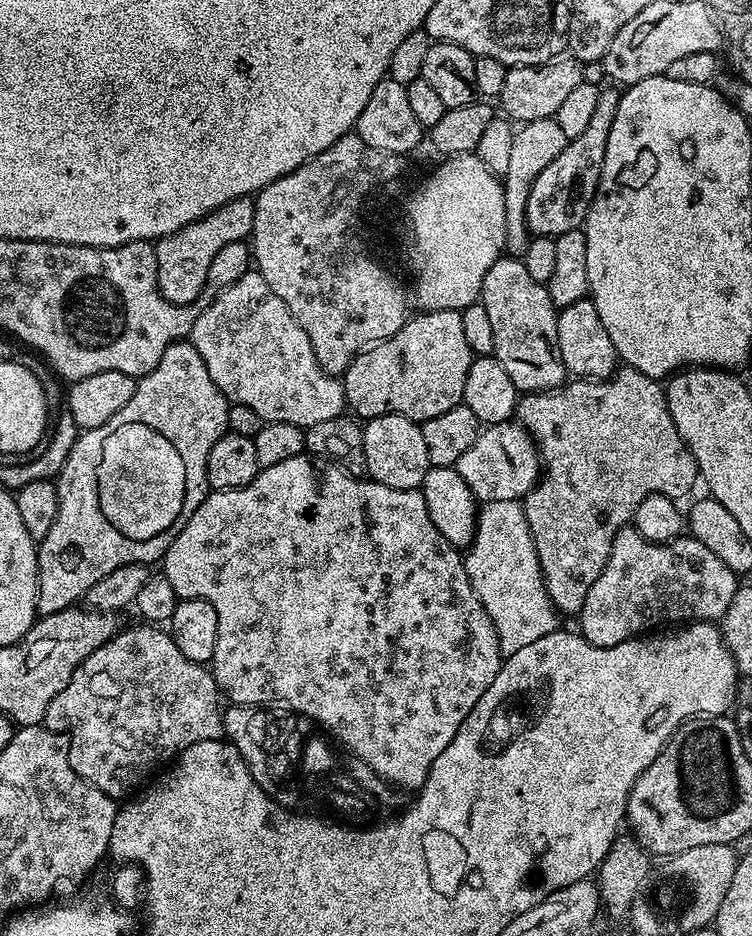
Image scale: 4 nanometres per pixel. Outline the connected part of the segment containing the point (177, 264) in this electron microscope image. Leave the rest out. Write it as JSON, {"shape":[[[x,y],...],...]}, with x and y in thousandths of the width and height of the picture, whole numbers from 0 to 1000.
{"shape":[[[323,209],[301,216],[294,222],[285,224],[281,231],[263,235],[258,239],[249,239],[230,252],[218,252],[206,257],[207,300],[215,316],[231,326],[247,326],[261,321],[278,293],[285,271],[309,256],[334,253],[336,233],[338,217],[331,210]]]}

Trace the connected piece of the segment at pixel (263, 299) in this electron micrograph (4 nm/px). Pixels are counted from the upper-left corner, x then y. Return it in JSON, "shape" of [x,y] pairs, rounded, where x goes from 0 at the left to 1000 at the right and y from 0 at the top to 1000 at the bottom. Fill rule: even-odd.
{"shape":[[[331,288],[316,301],[301,306],[263,335],[253,365],[269,378],[269,387],[274,387],[293,420],[309,432],[332,434],[354,451],[386,451],[408,459],[459,439],[456,409],[423,391],[407,353],[391,344],[380,323],[354,306],[346,291]]]}

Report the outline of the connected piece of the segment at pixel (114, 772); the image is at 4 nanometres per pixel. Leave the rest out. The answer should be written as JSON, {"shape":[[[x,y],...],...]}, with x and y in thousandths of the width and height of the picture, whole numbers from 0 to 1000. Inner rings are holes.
{"shape":[[[181,665],[177,671],[161,670],[154,678],[130,690],[120,703],[108,707],[93,729],[88,729],[88,737],[66,750],[57,775],[88,787],[93,818],[108,831],[136,844],[136,848],[169,851],[198,832],[195,829],[206,821],[217,822],[263,793],[291,791],[298,786],[295,740],[281,717],[247,703],[217,670]]]}

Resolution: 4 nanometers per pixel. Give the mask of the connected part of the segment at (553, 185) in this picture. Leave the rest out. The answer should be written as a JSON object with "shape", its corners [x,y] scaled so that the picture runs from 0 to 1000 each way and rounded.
{"shape":[[[805,93],[799,97],[795,114],[785,125],[779,140],[769,143],[769,147],[757,150],[747,165],[742,165],[742,169],[737,169],[737,173],[731,173],[731,177],[710,190],[710,199],[705,199],[705,216],[699,216],[699,237],[707,252],[746,252],[753,250],[753,246],[771,244],[782,231],[801,186],[801,173],[806,169],[811,135],[816,132],[816,122],[822,122],[826,99],[814,94]]]}

